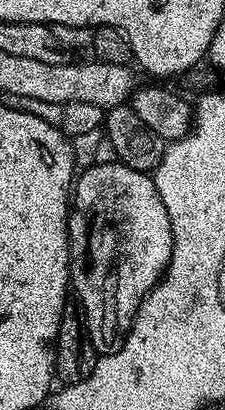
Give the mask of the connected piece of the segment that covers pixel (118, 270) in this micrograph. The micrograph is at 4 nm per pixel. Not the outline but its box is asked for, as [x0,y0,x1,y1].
[69,163,173,354]

